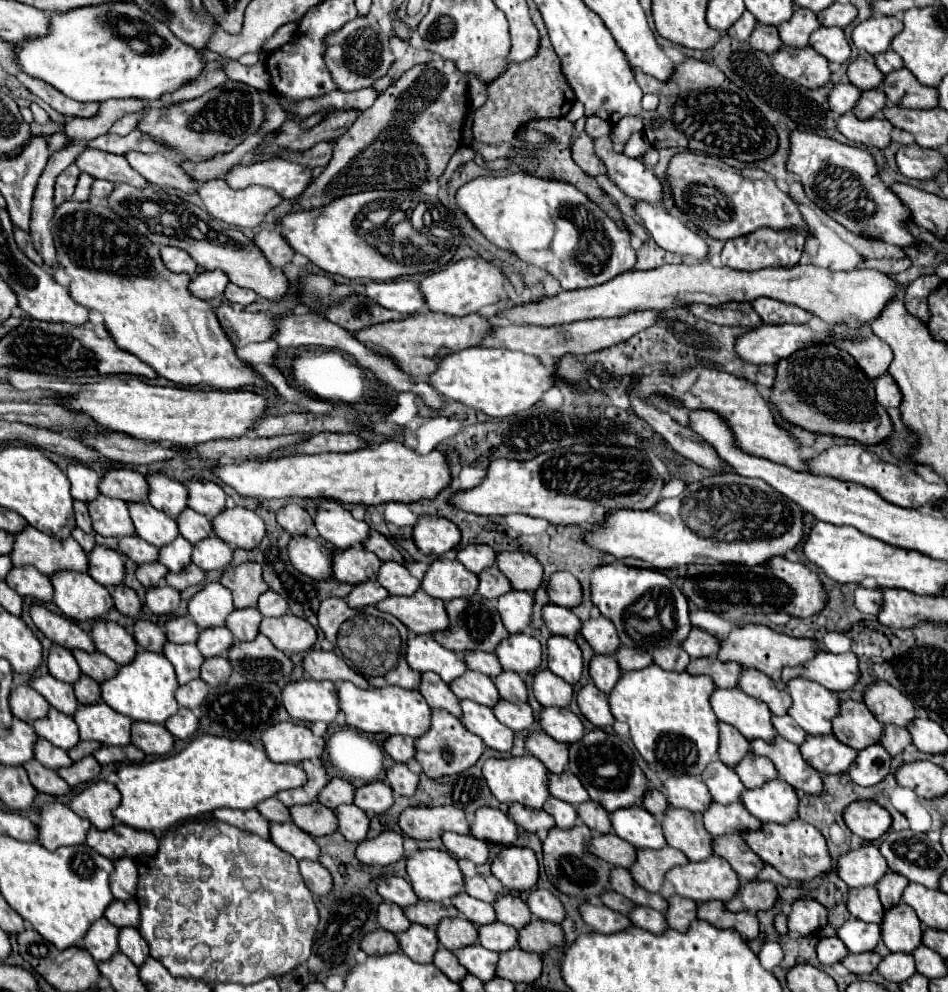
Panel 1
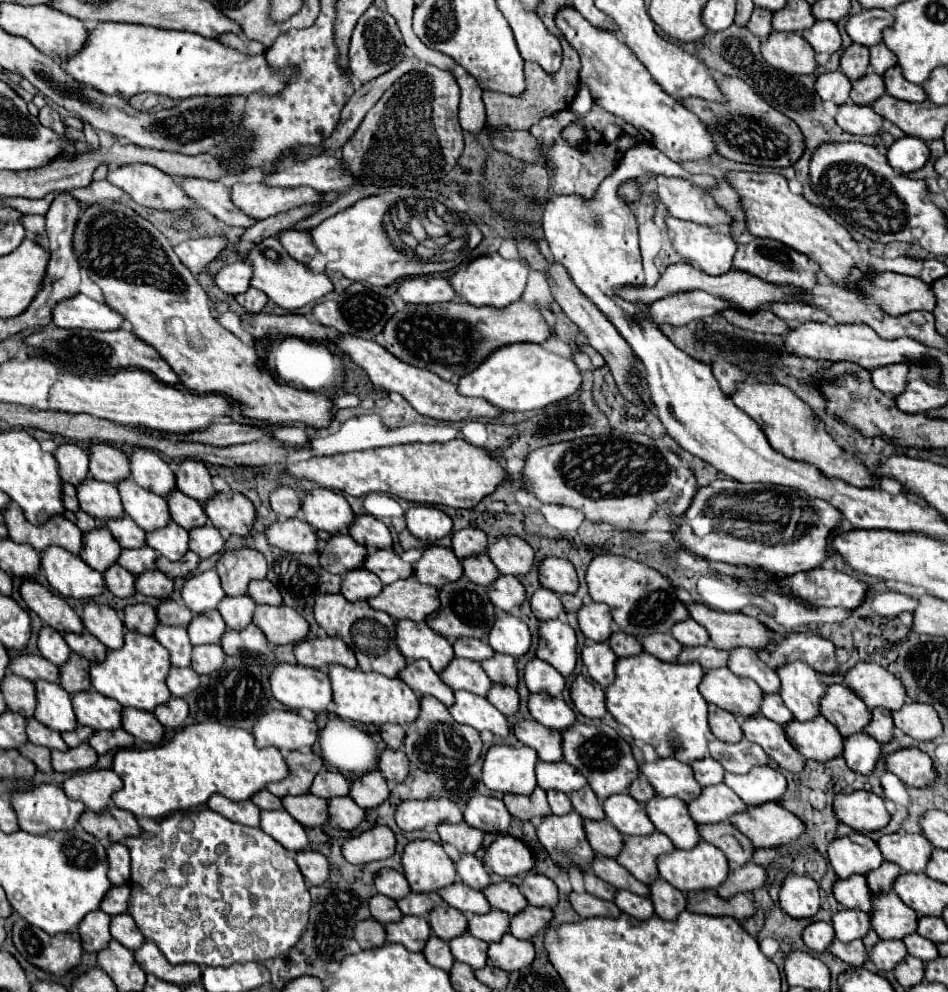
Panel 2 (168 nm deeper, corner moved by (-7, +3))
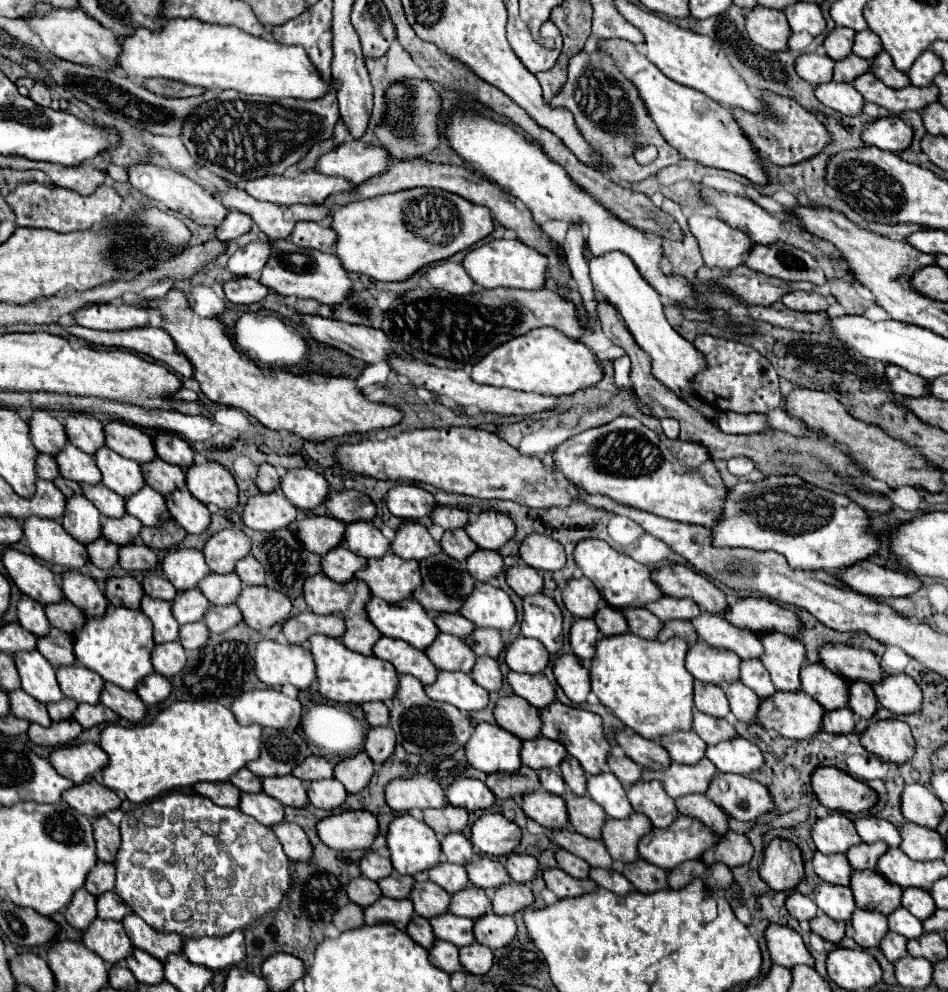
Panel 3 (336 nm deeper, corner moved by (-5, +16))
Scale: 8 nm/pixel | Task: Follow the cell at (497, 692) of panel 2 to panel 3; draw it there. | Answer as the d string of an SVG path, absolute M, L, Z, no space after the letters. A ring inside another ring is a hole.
M479 656L475 662L475 668L471 670L471 678L483 686L487 692L495 692L501 688L501 670L497 660L491 660L489 656Z

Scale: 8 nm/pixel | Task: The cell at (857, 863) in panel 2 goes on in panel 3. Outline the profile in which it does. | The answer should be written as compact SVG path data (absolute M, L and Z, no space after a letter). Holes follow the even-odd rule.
M839 812L827 814L825 818L817 818L811 828L811 838L815 848L823 854L847 852L851 846L861 842L853 822Z

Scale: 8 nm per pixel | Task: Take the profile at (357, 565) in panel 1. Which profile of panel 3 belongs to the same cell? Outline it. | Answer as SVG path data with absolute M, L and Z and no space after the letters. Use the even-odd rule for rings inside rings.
M309 514L301 520L295 520L295 524L289 524L291 532L303 540L303 546L319 556L329 552L329 548L335 548L343 540L345 524L329 518L329 516L315 516Z

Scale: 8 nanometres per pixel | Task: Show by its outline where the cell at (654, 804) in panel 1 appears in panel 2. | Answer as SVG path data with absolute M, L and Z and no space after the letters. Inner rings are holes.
M641 775L637 781L633 781L633 785L629 787L629 793L639 801L639 803L647 803L649 799L653 799L655 797L655 791L653 791L653 787L649 785L649 781Z

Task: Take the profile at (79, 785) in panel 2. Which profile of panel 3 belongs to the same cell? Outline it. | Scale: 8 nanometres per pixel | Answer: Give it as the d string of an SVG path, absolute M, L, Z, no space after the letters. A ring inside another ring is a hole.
M93 742L59 746L49 754L51 766L61 774L81 784L87 776L93 776L107 764L107 754Z

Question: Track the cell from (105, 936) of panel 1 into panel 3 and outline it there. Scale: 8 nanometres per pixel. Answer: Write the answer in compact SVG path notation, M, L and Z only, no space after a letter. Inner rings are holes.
M79 888L75 896L71 898L71 904L65 908L65 920L75 928L75 930L87 930L91 920L97 918L97 906L95 906L95 896L91 896L85 888Z

